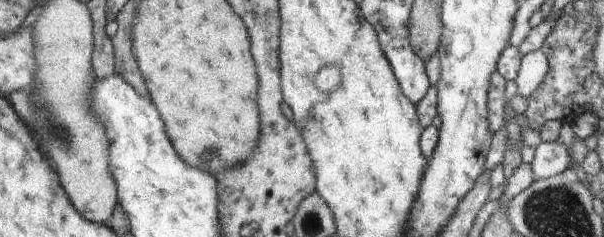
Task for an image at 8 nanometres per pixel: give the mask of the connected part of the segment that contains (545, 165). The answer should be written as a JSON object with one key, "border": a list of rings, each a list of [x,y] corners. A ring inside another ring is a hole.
{"border":[[[561,141],[541,142],[535,147],[534,158],[529,167],[533,171],[534,181],[539,181],[563,173],[569,168],[570,161],[569,153]]]}

